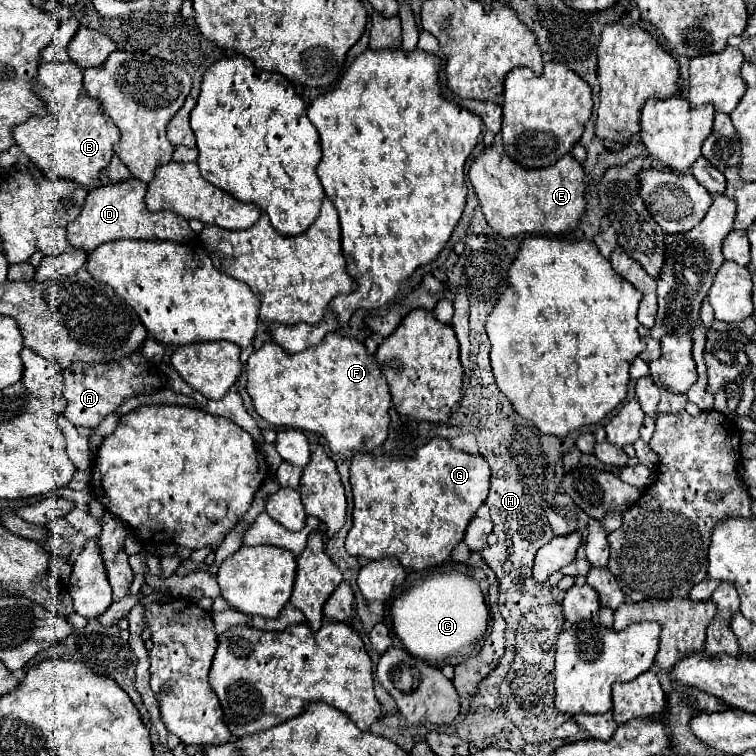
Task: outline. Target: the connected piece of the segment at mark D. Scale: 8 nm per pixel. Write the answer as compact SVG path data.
M138 180L120 182L120 186L98 186L94 192L90 192L84 200L84 208L78 214L76 220L72 220L66 226L68 232L68 244L76 250L92 252L104 242L120 240L120 238L134 238L134 240L170 240L170 242L194 242L197 234L194 234L188 226L188 220L174 214L174 212L148 212L144 204L146 184Z

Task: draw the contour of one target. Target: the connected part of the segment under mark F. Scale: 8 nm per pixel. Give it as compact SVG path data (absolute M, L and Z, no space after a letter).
M332 332L326 334L320 344L310 346L304 352L296 352L296 354L286 352L274 342L266 342L248 358L246 374L248 374L246 392L250 394L256 412L276 428L284 426L284 428L296 428L296 430L320 434L328 440L330 450L334 454L346 450L372 452L374 448L382 446L384 440L388 438L390 390L386 378L376 358L370 356L364 344L354 338L346 338Z

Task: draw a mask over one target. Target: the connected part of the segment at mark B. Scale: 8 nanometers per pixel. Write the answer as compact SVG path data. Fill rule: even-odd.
M50 62L50 64L40 64L38 76L34 78L34 90L36 94L50 106L50 112L46 116L32 116L24 124L12 128L12 136L16 144L22 148L22 152L38 166L44 170L48 178L60 178L60 180L70 180L86 188L88 192L94 190L100 184L100 174L102 170L110 164L110 158L114 156L114 144L120 142L120 130L114 126L112 120L108 120L100 104L92 100L84 86L82 86L82 70L74 62Z

